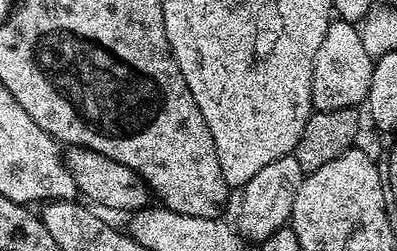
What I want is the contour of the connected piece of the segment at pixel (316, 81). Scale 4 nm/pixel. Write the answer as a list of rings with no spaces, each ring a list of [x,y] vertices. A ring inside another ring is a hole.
[[[334,18],[315,53],[311,73],[311,101],[319,111],[360,108],[368,100],[375,59],[367,53],[360,30],[345,19]]]

